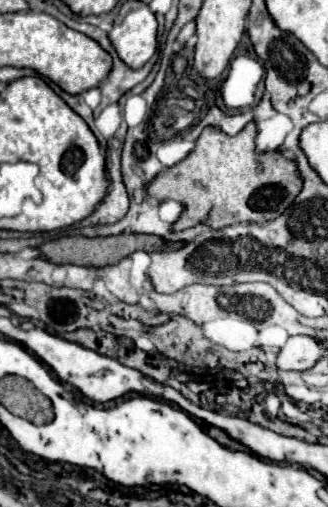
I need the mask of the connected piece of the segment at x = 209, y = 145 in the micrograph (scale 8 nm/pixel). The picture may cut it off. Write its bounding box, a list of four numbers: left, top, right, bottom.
[147,122,303,230]

